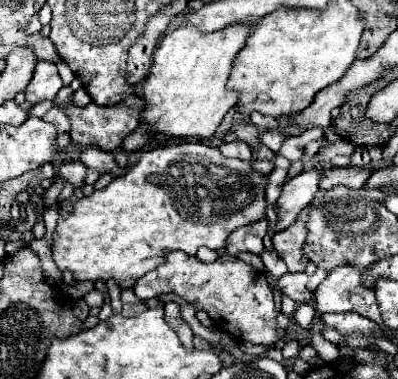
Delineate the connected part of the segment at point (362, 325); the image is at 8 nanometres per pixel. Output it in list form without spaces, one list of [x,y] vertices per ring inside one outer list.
[[[341,312],[341,314],[323,314],[321,316],[323,324],[329,324],[329,326],[335,326],[341,336],[345,334],[371,334],[373,330],[381,332],[379,326],[355,312]]]

